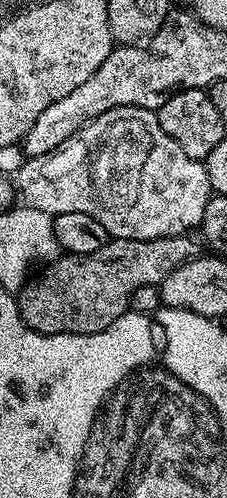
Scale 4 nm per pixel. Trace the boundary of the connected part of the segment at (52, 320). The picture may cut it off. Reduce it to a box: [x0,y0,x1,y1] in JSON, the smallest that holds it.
[17,235,200,336]

